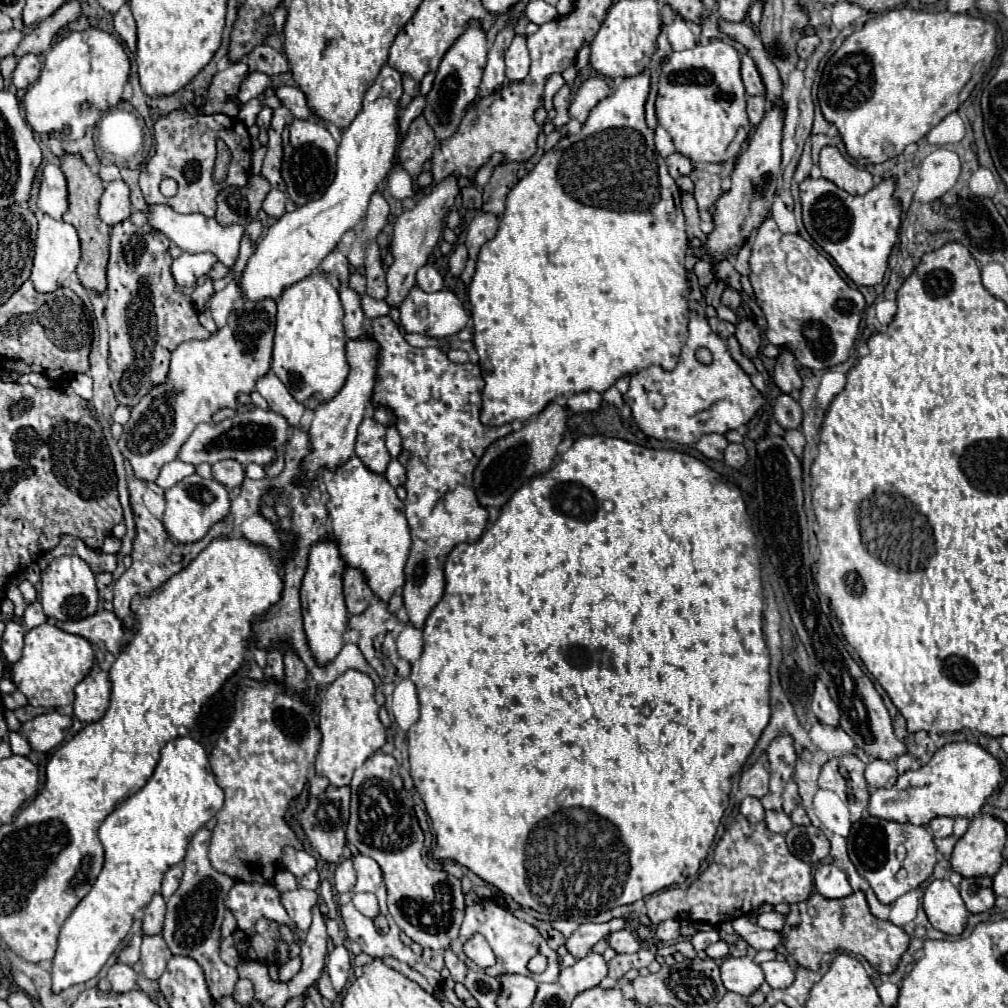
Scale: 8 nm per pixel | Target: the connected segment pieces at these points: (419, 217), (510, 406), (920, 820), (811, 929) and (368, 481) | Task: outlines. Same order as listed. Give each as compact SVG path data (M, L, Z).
M448 175L444 181L440 181L428 195L420 197L416 207L410 211L404 211L396 225L394 225L394 235L392 235L392 257L394 263L390 265L386 279L388 279L388 297L386 303L388 305L400 305L402 299L408 295L408 291L416 285L416 271L426 265L428 255L432 253L432 249L436 247L442 229L444 229L444 217L448 215L450 207L456 201L456 195L460 193L458 187L458 177L456 175Z
M648 73L624 79L620 87L590 111L590 117L582 125L580 133L562 137L550 151L542 155L536 167L522 177L510 195L506 197L506 211L500 219L498 233L492 241L488 241L478 255L476 275L472 277L468 299L472 305L474 319L474 345L480 355L480 369L484 379L482 389L482 423L484 425L504 425L512 421L528 421L532 415L538 415L550 401L564 393L580 393L580 391L606 391L618 377L632 375L634 371L642 371L650 367L650 363L658 363L666 371L674 369L680 349L686 343L686 327L688 327L688 281L684 271L684 259L688 249L686 237L686 221L680 209L680 189L668 173L664 157L656 151L654 131L646 125L644 105L650 93L650 77Z
M948 743L940 747L932 761L918 771L906 771L898 777L894 787L876 789L870 795L868 811L874 817L912 823L912 825L928 825L934 817L968 817L980 813L984 801L1002 781L1002 765L996 761L986 749L976 743Z
M814 891L808 901L790 905L790 913L786 915L786 923L780 933L784 937L786 951L798 961L798 965L810 971L816 971L820 967L820 959L824 953L850 951L856 955L864 955L878 973L892 973L910 943L902 927L890 921L876 919L870 913L862 891L856 891L842 899L826 899L818 891Z
M356 455L334 473L324 469L320 475L330 493L328 513L346 565L362 569L370 589L382 601L388 601L404 585L404 563L410 551L410 527L404 515L404 505L396 497L396 489L384 475L370 471Z

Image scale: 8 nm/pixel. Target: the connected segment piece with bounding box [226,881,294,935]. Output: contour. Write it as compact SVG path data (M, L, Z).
M238 881L226 897L226 909L234 913L238 927L248 935L260 917L270 917L294 929L294 923L290 923L280 897L282 893L272 885L248 885Z

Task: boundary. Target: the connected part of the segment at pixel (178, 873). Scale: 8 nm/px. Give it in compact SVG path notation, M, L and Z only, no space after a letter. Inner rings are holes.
M174 865L170 867L166 873L164 873L164 881L162 881L162 895L168 899L176 893L178 885L180 885L180 879L182 879L182 867L180 865Z

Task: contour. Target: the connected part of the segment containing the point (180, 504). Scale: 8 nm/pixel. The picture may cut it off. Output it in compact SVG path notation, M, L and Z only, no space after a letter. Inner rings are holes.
M190 475L166 491L164 527L170 533L170 537L178 543L194 543L202 539L208 533L208 529L220 519L224 519L228 513L230 493L216 479L202 479L200 475Z

